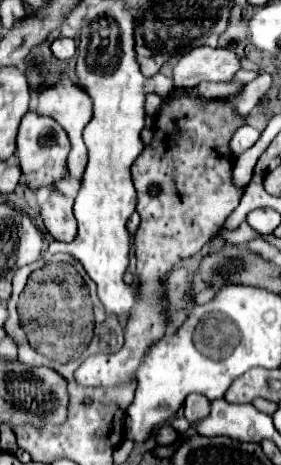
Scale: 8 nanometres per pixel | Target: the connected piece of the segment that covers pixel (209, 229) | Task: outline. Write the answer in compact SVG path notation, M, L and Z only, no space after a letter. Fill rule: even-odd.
M178 96L178 98L164 98L160 112L156 114L154 122L154 136L148 146L144 146L144 152L136 158L132 164L132 180L138 192L138 214L142 216L142 222L138 226L138 232L134 234L134 248L136 248L136 278L138 278L138 294L136 302L130 310L130 318L124 330L124 346L116 354L96 354L90 356L78 370L76 380L84 386L112 386L118 382L128 382L136 368L140 366L142 356L146 354L148 346L156 342L160 336L164 336L168 328L168 298L162 286L162 280L170 274L174 266L196 254L210 238L214 238L222 228L226 218L234 212L234 208L240 204L240 198L244 194L244 188L234 186L232 182L232 168L234 168L234 154L230 150L230 138L232 134L246 124L246 118L242 118L234 108L230 108L228 102L218 98L202 98L202 96ZM158 184L162 188L160 196L152 198L148 194L148 186Z

